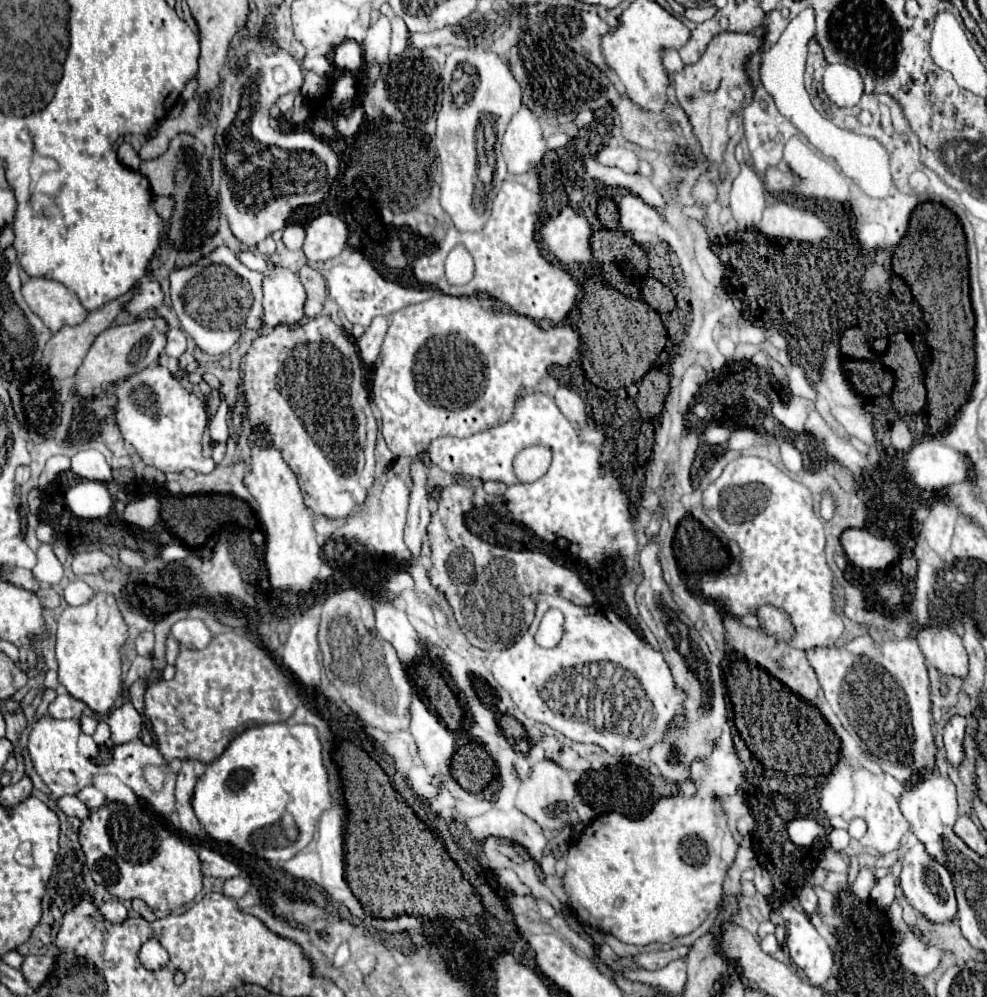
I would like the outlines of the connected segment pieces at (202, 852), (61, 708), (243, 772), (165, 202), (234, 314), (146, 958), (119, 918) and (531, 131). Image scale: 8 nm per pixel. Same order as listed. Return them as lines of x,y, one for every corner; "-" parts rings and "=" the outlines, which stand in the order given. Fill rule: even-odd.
200,846
198,856
200,856
200,862
202,862
202,874
204,876
228,880
228,878
234,878
234,876
240,874
240,868
234,862
226,860
222,854
218,854
214,850
=
60,694
60,696
56,696
56,700
52,700
50,706
48,706
48,714
50,714
52,718
60,718
60,720
78,718
84,710
86,710
84,702
72,698
70,694
=
266,724
248,728
230,742
222,756
206,766
206,772
196,780
192,792
192,810
210,838
232,844
234,848
258,856
270,864
290,860
302,850
314,834
314,826
320,814
330,806
328,774
322,764
322,748
316,736
316,728
310,724
-
288,812
292,822
282,824
282,814
=
154,198
152,204
154,204
154,210
158,212
158,216
162,220
170,220
170,214
172,214
172,208
174,208
172,198
=
226,246
216,248
190,268
172,272
170,298
182,330
192,336
198,348
210,356
228,352
246,330
260,330
262,324
262,276
248,270
=
148,940
142,950
140,950
140,960
142,964
148,968
148,970
158,970
166,964
168,960
168,954
166,950
158,944
158,940
=
112,900
112,902
104,902
100,906
100,914
106,922
124,922
128,918
126,908
120,900
=
522,106
502,138
502,156
508,172
518,176
536,168
548,152
538,118

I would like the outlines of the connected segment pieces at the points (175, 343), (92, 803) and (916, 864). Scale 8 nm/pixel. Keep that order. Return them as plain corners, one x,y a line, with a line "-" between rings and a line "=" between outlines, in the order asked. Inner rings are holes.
168,328
166,338
168,338
168,344
166,344
164,352
166,352
168,356
180,358
180,354
186,350
186,336
184,336
184,332
178,330
178,328
=
86,786
80,794
78,794
78,798
90,808
90,810
98,810
100,806
106,806
110,800
106,798
106,794
102,794
100,790
96,790
94,786
=
920,842
904,854
900,886
902,886
904,896
908,898
908,902
920,914
924,914
930,922
952,922
956,918
958,908
956,908
952,878
950,878
948,870
942,864
938,864
932,856
926,854
926,850
924,850
924,846

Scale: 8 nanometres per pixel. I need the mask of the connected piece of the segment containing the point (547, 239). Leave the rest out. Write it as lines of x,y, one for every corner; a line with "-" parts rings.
564,208
558,216
546,220
540,228
540,236
548,248
548,252
558,258
562,266
572,264
592,264
590,236
592,228
586,216
576,214
572,208

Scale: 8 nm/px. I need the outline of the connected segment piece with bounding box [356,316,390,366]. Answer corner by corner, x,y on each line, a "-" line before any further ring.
388,316
374,318
372,324
368,326
368,330
364,332
364,336
360,340
356,340
358,354
360,354
360,360
364,362
364,366
372,366
374,360
378,358
386,330
388,330
388,320
390,320

